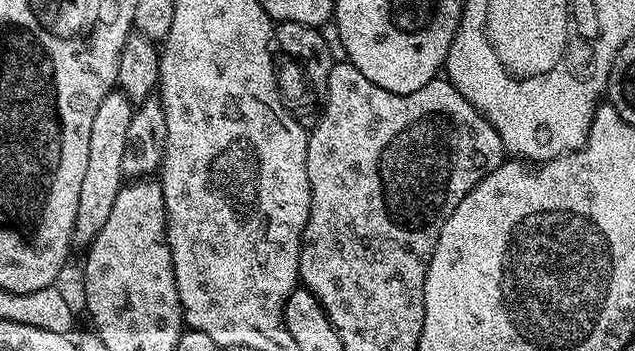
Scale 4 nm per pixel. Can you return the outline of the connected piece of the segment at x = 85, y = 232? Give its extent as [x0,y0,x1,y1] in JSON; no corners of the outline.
[73,88,134,247]

